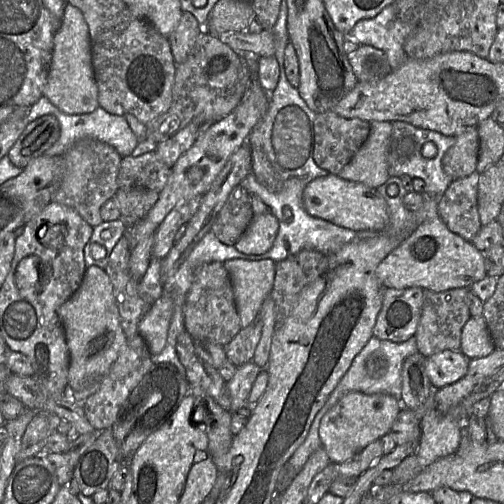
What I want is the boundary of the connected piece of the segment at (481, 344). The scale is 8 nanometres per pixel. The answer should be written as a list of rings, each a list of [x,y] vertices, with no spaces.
[[[470,317],[462,329],[460,351],[469,359],[486,357],[495,346],[484,318]]]

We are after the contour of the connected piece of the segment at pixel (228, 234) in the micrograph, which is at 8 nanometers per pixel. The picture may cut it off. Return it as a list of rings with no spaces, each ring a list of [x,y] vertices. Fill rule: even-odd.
[[[237,185],[218,212],[212,232],[226,245],[235,245],[248,228],[254,216],[249,193]]]

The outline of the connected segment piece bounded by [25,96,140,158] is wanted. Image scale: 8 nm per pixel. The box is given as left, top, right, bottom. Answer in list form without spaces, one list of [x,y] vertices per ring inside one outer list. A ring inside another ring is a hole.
[[[41,97],[35,104],[30,107],[28,121],[26,126],[35,119],[45,116],[54,116],[60,124],[60,136],[58,140],[47,149],[43,155],[46,156],[63,156],[71,147],[81,140],[92,138],[114,147],[122,158],[132,155],[134,148],[140,142],[131,130],[124,115],[116,115],[109,113],[99,106],[96,110],[87,114],[70,115],[59,110],[46,97]]]

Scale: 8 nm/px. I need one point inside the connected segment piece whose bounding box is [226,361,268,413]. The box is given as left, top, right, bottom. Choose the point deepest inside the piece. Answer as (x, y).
(239, 387)

